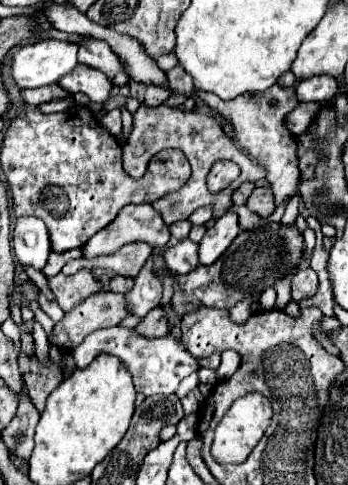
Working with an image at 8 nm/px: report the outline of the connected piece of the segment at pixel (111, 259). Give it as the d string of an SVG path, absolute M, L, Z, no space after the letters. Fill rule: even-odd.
M131 243L121 247L117 253L113 255L105 255L101 259L73 259L69 261L61 273L77 273L77 269L93 269L93 267L105 267L117 275L125 275L125 277L135 277L139 273L139 269L143 267L143 263L151 257L151 247L147 243Z

